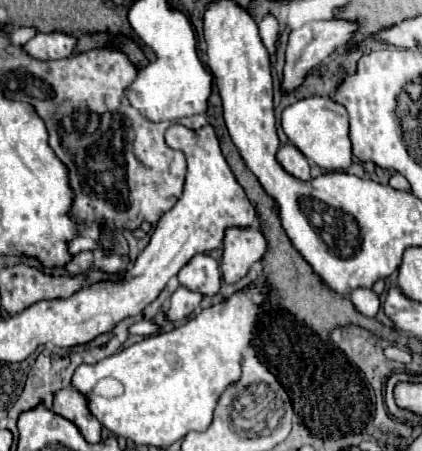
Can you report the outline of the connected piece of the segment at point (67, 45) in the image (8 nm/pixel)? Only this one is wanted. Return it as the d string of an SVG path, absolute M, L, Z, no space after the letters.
M38 32L28 44L24 44L24 50L38 60L68 58L76 50L76 36L66 32L50 32L50 34Z

